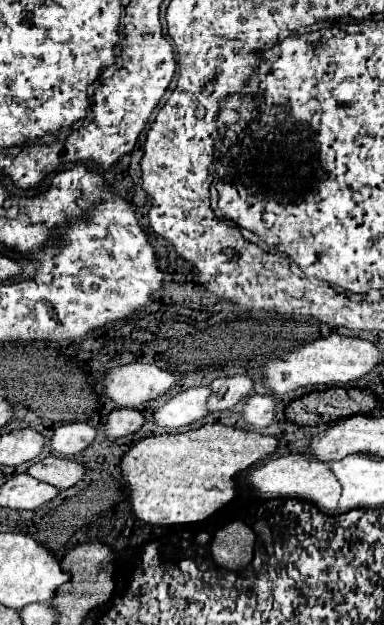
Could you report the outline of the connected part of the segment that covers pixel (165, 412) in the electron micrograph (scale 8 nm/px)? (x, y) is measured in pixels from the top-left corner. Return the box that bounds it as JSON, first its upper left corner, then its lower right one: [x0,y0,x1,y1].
[153,388,211,430]

